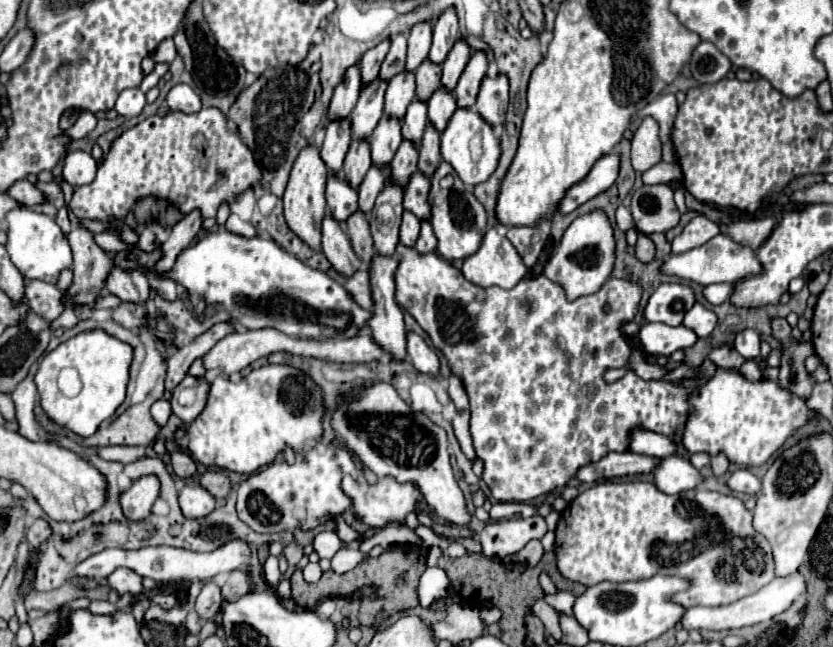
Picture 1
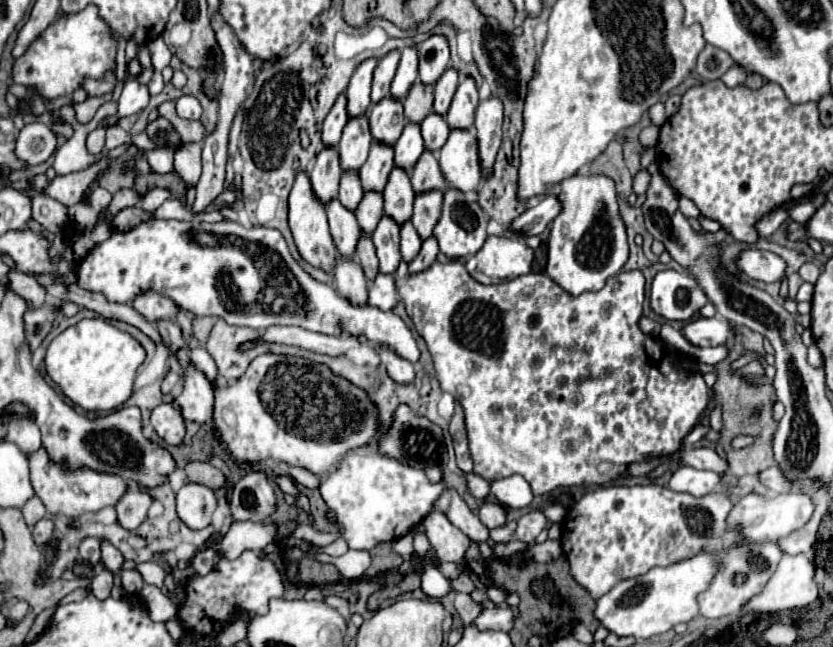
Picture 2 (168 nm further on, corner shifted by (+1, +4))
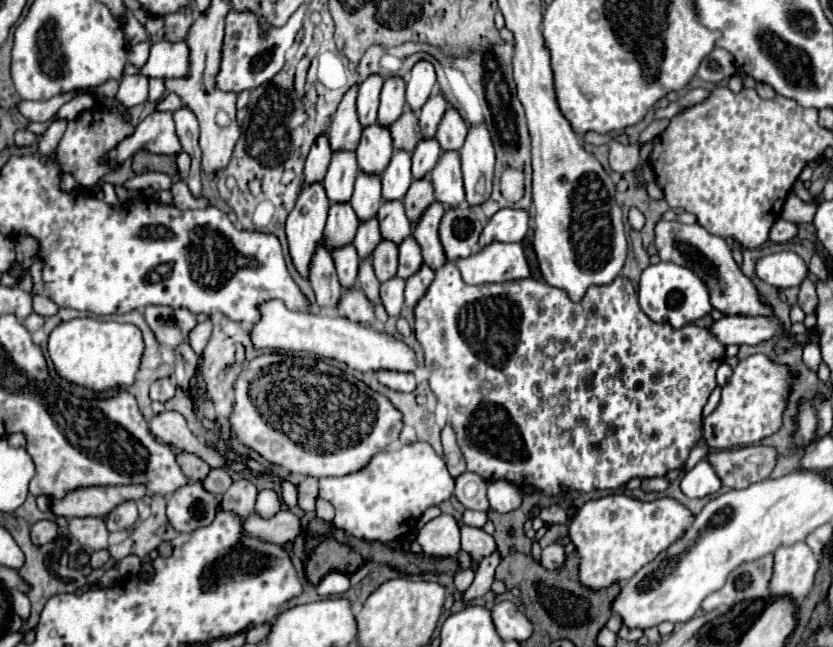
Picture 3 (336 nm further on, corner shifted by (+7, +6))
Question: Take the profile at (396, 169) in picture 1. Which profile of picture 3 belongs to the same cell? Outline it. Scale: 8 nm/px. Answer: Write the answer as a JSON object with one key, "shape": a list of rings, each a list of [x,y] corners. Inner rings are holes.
{"shape":[[[383,202],[377,214],[381,236],[385,240],[393,240],[395,244],[401,244],[405,236],[411,236],[411,224],[405,216],[405,208],[401,202]]]}

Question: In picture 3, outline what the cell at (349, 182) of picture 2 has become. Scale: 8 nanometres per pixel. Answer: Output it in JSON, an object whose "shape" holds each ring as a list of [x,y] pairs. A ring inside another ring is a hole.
{"shape":[[[333,204],[329,208],[327,226],[323,232],[323,246],[329,250],[329,248],[341,248],[341,244],[351,244],[357,232],[357,224],[359,220],[351,204]]]}

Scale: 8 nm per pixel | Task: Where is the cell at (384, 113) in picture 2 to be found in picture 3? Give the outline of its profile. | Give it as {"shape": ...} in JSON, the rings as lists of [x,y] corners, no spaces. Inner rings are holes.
{"shape":[[[377,124],[365,128],[357,148],[359,170],[365,174],[381,176],[381,172],[385,172],[385,164],[389,164],[389,156],[393,156],[389,130]]]}

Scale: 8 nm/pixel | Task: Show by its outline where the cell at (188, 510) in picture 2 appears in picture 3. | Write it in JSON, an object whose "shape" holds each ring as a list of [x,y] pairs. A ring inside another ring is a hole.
{"shape":[[[199,482],[179,488],[167,502],[167,518],[177,532],[193,532],[209,526],[215,520],[215,512],[215,496],[205,492]]]}

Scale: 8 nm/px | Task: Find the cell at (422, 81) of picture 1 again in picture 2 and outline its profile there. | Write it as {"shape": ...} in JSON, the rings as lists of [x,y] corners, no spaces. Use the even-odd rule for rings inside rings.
{"shape":[[[415,82],[411,90],[407,92],[407,98],[403,100],[405,118],[411,122],[421,122],[433,106],[433,86],[423,86],[423,82]]]}

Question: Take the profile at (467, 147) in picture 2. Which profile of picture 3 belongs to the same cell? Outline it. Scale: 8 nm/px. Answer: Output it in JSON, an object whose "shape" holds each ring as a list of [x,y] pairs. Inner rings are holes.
{"shape":[[[459,152],[441,154],[441,160],[431,172],[431,182],[435,188],[435,200],[445,204],[445,208],[457,208],[465,202]]]}

